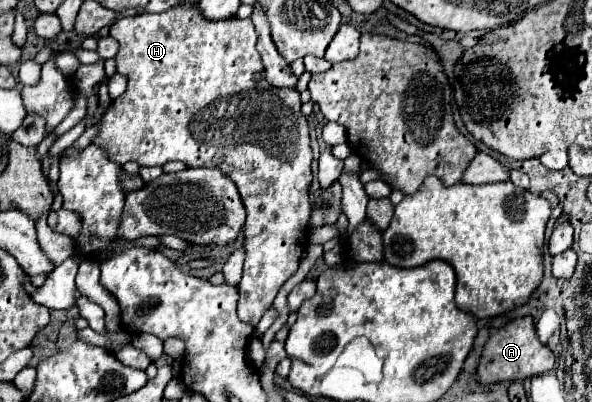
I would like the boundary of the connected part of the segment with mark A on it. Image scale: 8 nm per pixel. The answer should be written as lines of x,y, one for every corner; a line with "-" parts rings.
532,317
514,319
488,339
478,367
478,377
484,377
484,379
478,379
478,381
482,385
492,385
502,381
518,381
534,375
542,375
554,367
554,359
556,359
554,353
544,343
540,343

